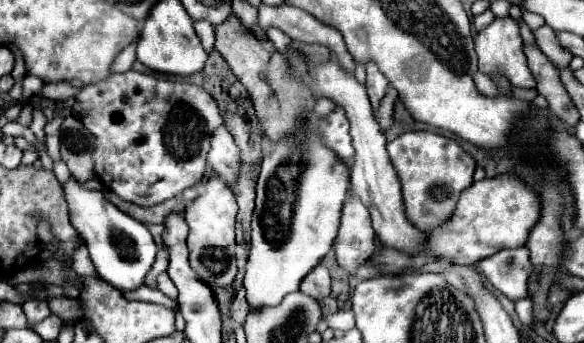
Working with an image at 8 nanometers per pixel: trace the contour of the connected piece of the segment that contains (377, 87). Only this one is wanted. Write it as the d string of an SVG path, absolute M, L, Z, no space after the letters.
M367 61L365 63L365 71L367 71L367 83L365 83L365 87L367 87L367 93L369 93L369 99L371 99L373 109L377 111L377 107L379 107L379 103L381 103L385 91L387 91L389 81L379 71L379 67L375 65L375 61Z

